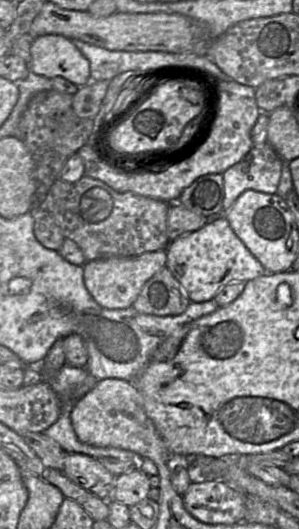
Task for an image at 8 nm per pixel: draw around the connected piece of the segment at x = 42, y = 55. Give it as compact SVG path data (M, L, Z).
M62 35L38 36L31 42L29 70L52 79L63 77L78 87L90 82L90 64L72 41Z

